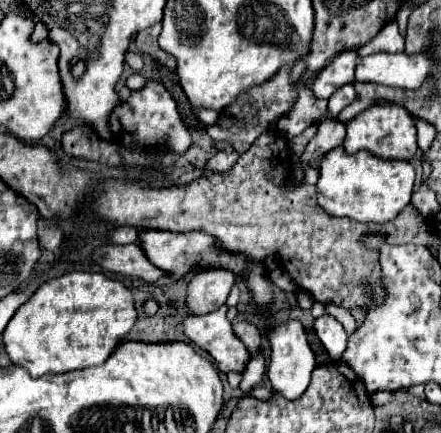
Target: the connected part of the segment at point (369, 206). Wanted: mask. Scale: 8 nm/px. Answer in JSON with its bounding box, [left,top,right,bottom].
[317,147,415,223]

